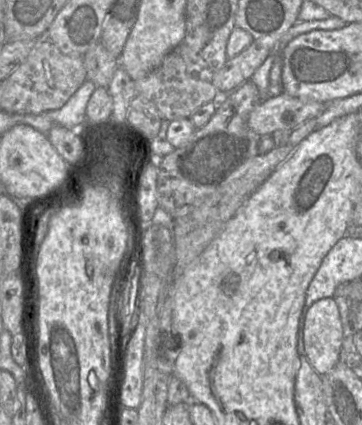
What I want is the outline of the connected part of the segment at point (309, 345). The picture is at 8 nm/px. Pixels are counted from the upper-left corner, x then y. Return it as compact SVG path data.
M333 297L314 302L306 313L304 323L305 355L320 375L332 370L340 360L343 326Z

